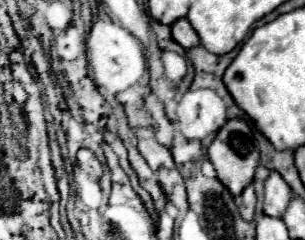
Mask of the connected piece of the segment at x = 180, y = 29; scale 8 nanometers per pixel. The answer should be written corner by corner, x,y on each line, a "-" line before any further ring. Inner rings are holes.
178,19
178,21
172,25
172,37
174,37
184,49
190,49
190,47
200,45
200,37
198,37
198,33
194,31
194,27
190,25
188,19

